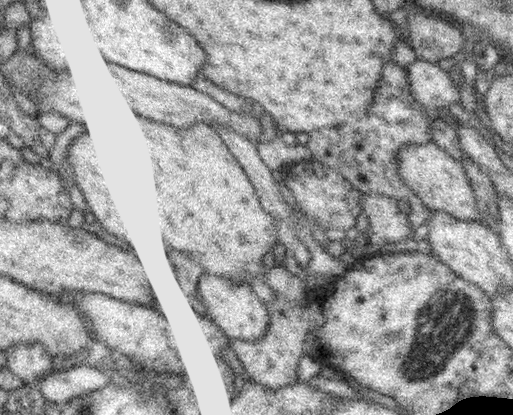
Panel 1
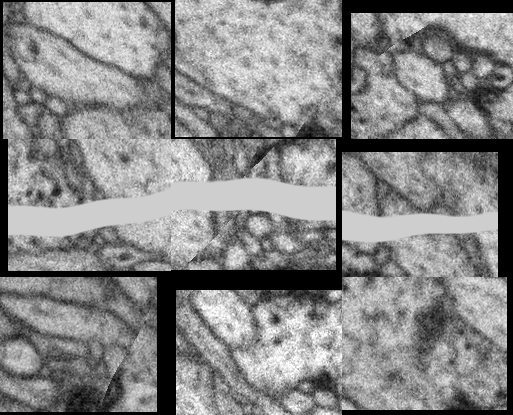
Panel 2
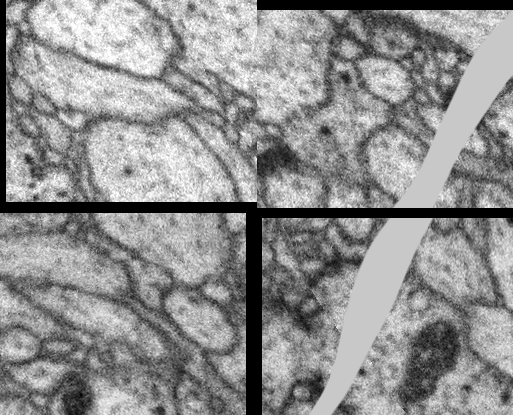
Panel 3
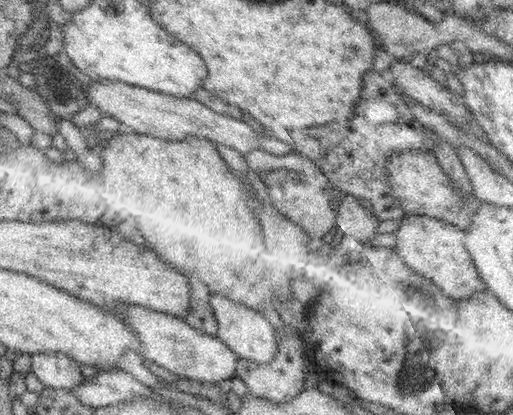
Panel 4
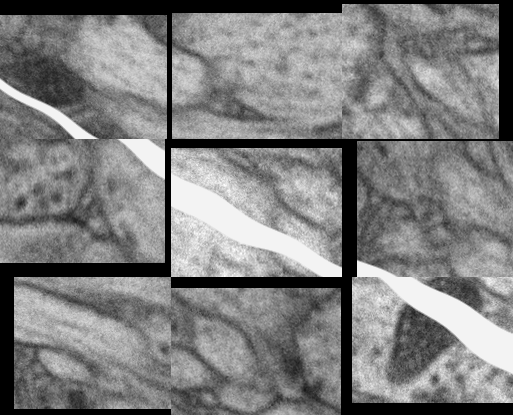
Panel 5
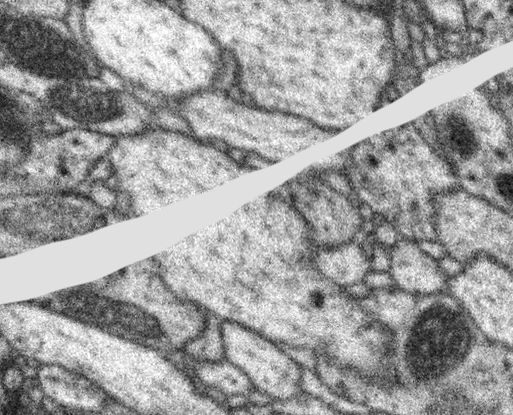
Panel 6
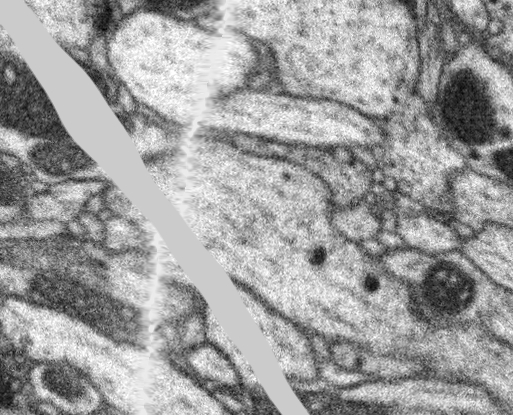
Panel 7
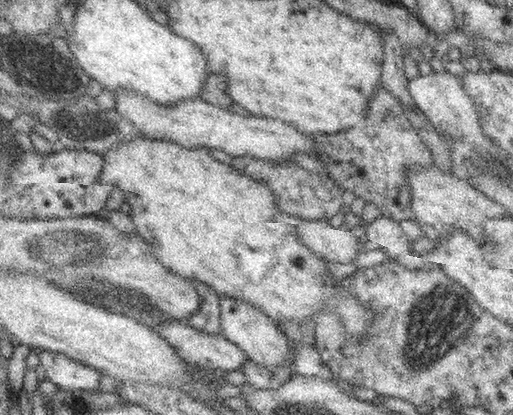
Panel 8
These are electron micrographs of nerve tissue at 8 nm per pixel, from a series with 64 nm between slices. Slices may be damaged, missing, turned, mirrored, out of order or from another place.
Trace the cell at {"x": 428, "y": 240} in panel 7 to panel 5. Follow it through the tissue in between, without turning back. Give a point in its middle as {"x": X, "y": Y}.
{"x": 404, "y": 239}

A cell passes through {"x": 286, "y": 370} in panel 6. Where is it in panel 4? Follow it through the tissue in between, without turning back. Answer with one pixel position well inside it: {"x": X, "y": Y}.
{"x": 250, "y": 333}

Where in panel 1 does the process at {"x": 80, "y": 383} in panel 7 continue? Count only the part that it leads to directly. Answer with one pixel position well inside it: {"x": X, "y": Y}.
{"x": 33, "y": 362}

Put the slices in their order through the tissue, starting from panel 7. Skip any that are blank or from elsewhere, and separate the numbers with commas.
7, 6, 8, 5, 4, 1, 3, 2

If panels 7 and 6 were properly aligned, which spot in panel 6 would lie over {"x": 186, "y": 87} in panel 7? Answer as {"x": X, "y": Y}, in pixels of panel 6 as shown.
{"x": 169, "y": 68}

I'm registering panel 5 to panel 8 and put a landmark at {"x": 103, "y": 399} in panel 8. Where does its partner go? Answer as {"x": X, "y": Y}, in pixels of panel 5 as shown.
{"x": 98, "y": 394}

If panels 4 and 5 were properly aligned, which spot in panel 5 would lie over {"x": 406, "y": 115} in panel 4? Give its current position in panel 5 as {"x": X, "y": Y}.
{"x": 404, "y": 100}

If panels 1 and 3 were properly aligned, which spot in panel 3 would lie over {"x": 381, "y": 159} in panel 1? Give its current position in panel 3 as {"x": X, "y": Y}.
{"x": 356, "y": 152}

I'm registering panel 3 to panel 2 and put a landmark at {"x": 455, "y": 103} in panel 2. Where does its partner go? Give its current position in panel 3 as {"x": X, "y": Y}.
{"x": 418, "y": 103}

